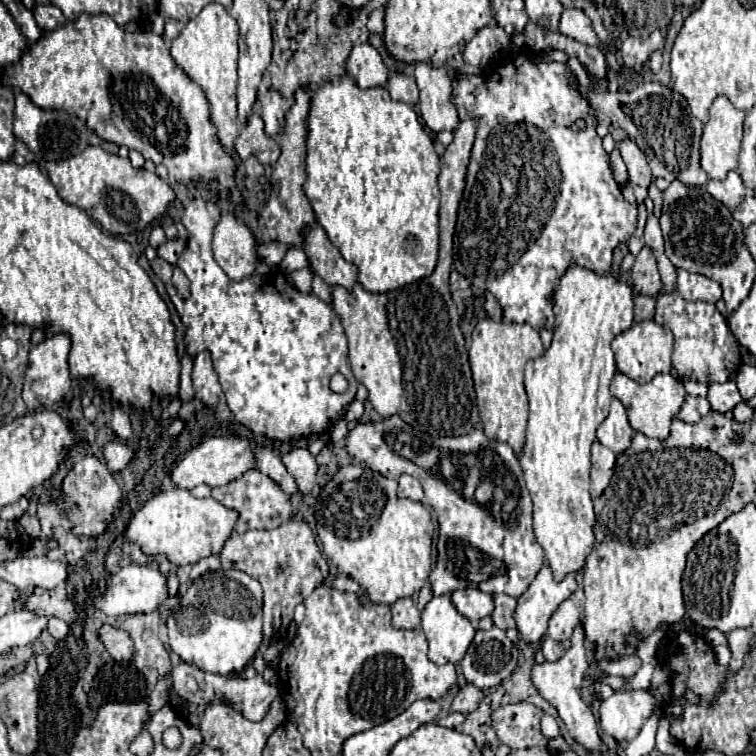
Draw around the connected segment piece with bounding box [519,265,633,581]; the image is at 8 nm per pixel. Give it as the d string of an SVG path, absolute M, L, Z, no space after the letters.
M571 265L559 277L559 285L553 293L555 329L551 347L525 367L525 391L529 397L529 425L527 441L519 453L519 463L527 481L527 489L533 499L533 529L539 545L545 551L547 563L555 581L563 581L569 573L579 573L595 545L593 525L595 511L589 495L589 453L595 441L597 427L605 421L611 405L609 381L617 373L611 341L623 329L633 323L633 289L619 277L607 273L599 275L591 269Z

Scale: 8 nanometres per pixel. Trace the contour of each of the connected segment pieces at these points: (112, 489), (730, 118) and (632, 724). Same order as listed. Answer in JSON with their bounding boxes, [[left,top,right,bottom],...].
[[61,455,121,537],[701,95,745,179],[599,691,655,741]]

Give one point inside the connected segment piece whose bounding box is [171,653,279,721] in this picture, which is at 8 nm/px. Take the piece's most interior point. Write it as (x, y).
(252, 697)

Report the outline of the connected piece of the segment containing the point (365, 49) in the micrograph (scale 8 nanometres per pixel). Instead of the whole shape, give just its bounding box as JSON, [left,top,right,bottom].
[347,43,389,89]

